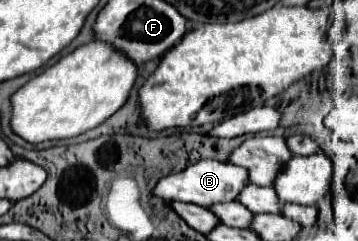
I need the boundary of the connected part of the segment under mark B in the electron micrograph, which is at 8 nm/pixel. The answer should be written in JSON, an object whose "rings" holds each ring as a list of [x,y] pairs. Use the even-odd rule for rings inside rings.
{"rings":[[[204,159],[204,161],[198,161],[190,167],[186,167],[184,171],[180,171],[176,175],[168,175],[168,177],[160,179],[158,185],[154,187],[154,195],[162,197],[166,201],[184,201],[184,203],[196,203],[202,207],[210,207],[216,203],[234,201],[240,195],[240,189],[244,189],[244,185],[248,185],[248,183],[250,183],[248,169],[244,169],[240,165],[232,165],[232,163]]]}

